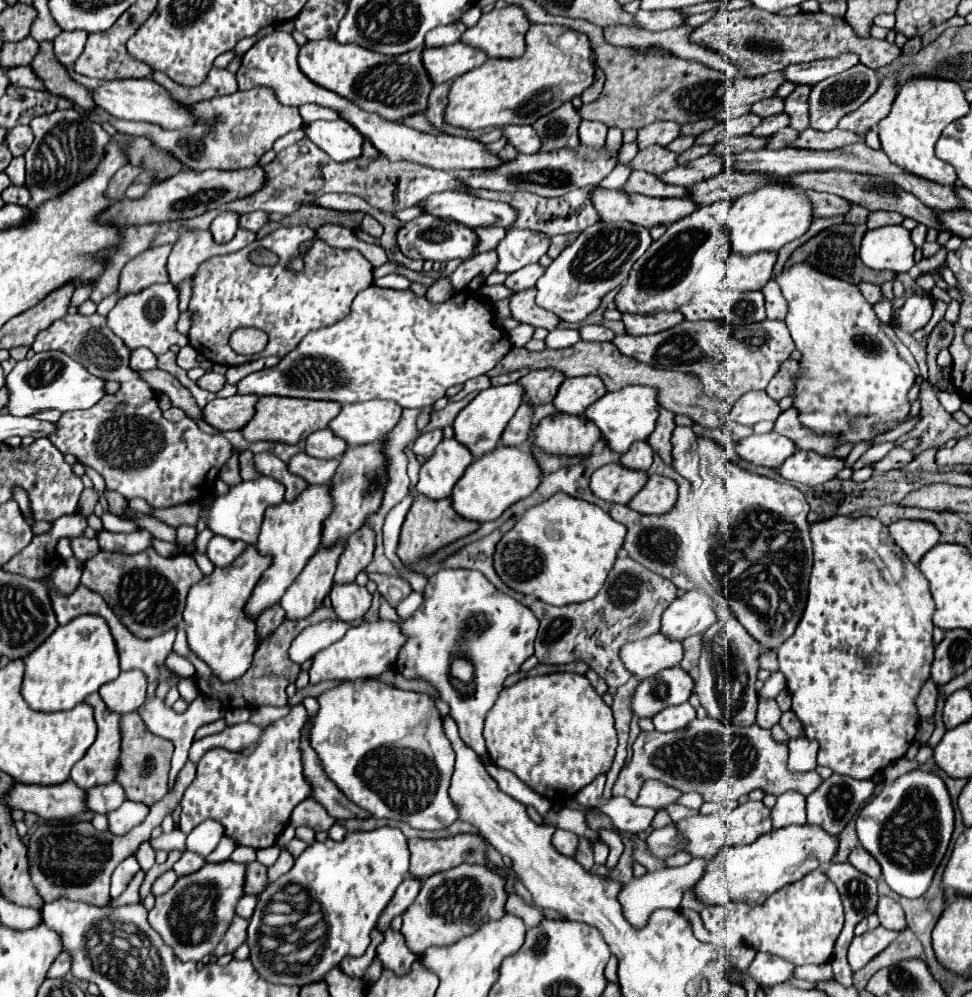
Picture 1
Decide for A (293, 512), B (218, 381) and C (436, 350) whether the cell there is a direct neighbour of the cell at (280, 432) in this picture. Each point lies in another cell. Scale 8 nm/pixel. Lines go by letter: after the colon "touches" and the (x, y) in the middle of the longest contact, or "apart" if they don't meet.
A: apart
B: apart
C: touches (303, 398)

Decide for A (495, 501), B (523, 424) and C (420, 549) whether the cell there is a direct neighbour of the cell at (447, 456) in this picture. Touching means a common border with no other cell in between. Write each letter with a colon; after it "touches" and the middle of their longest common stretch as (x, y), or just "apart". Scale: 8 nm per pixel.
A: touches (460, 477)
B: apart
C: touches (433, 498)

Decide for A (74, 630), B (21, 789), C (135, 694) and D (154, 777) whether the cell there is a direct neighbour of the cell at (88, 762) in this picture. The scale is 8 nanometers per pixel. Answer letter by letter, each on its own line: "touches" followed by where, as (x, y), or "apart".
A: touches (90, 694)
B: touches (76, 785)
C: touches (106, 705)
D: touches (119, 748)

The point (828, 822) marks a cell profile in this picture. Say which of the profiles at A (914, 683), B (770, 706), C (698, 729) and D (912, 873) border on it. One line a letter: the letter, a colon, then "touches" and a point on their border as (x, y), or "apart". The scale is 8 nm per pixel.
A: touches (851, 777)
B: apart
C: touches (815, 790)
D: touches (863, 805)

